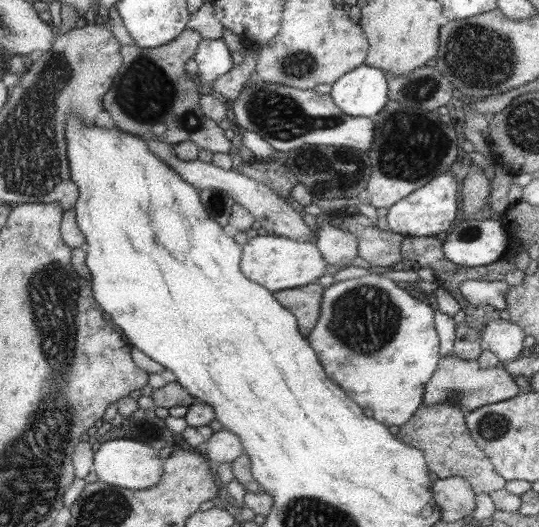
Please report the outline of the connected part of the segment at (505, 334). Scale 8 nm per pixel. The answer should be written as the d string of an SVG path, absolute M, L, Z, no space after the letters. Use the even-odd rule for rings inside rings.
M507 319L489 321L480 332L480 345L482 351L489 351L497 356L499 361L511 361L523 352L522 327Z

